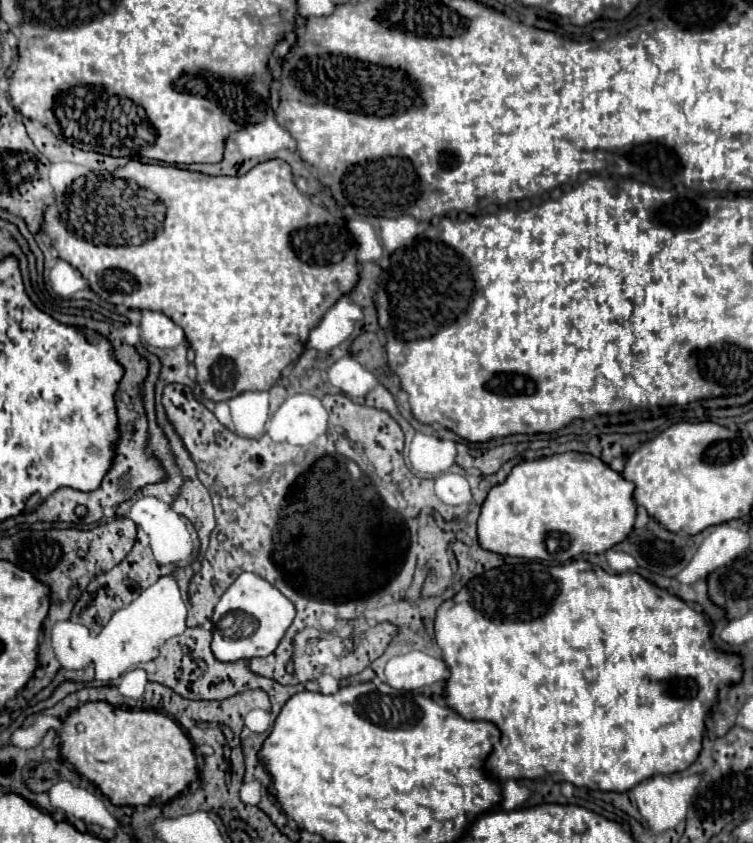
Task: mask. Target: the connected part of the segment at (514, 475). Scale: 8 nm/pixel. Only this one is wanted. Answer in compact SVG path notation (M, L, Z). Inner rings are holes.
M563 453L563 455L551 455L551 457L543 457L543 459L537 459L537 461L523 461L519 465L513 467L511 475L501 483L501 485L495 485L485 503L483 503L483 509L481 509L481 517L479 517L479 543L483 549L489 549L493 553L499 553L499 555L511 555L511 557L525 557L525 559L545 559L545 561L555 561L555 563L565 563L573 557L577 557L579 553L591 553L591 555L599 555L599 553L605 553L609 551L611 547L615 547L617 543L621 543L623 539L627 539L627 535L631 533L633 525L635 525L635 517L637 517L637 505L633 501L633 491L635 491L635 485L631 481L627 481L625 477L621 477L621 473L613 471L609 465L605 465L601 459L597 459L595 455L587 455L587 453Z

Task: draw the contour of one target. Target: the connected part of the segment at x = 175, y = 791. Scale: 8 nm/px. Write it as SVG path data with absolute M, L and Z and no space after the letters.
M105 701L77 707L63 719L61 751L113 805L165 805L199 777L195 747L185 731L159 711L119 709Z

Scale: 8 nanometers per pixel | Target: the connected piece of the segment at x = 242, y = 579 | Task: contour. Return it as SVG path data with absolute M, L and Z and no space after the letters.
M241 573L213 611L211 651L219 661L239 661L273 653L295 617L293 603L255 573Z

